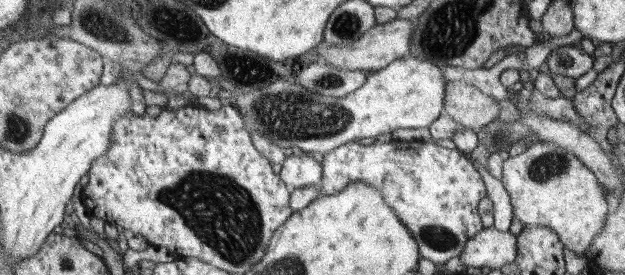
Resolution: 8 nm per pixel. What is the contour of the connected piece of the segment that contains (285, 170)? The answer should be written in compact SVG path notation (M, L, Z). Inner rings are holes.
M311 154L291 155L284 159L279 175L289 191L316 185L325 177L325 169Z

